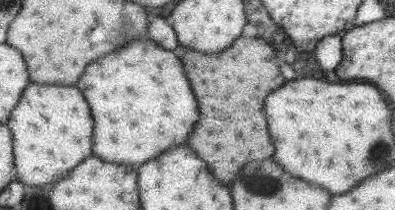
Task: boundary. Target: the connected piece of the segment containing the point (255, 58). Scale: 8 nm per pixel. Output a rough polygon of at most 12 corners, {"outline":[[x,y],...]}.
{"outline":[[237,38],[181,64],[199,108],[187,146],[227,186],[273,154],[261,108],[285,80]]}

